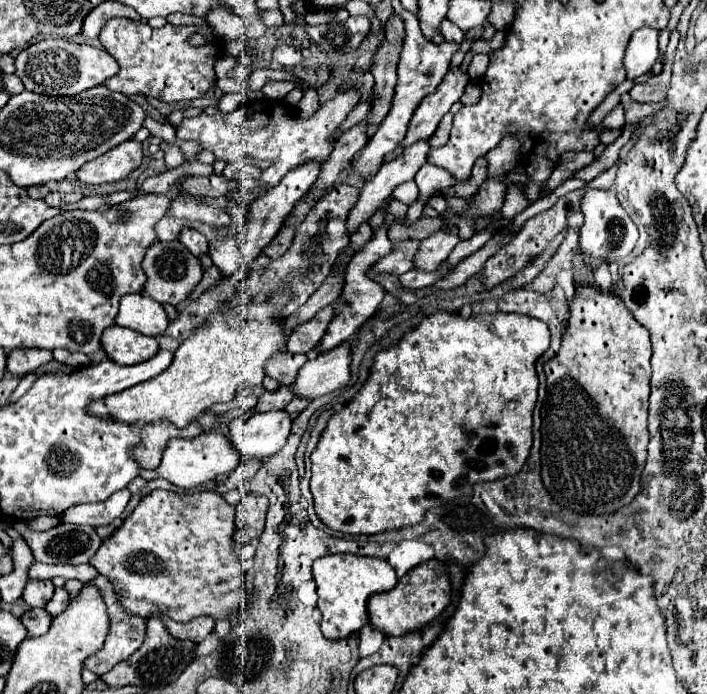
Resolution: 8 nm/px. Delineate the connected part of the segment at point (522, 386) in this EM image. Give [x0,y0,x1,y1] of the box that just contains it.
[311,310,549,534]

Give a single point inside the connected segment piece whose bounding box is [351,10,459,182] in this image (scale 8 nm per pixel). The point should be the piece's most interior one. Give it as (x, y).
(422, 65)

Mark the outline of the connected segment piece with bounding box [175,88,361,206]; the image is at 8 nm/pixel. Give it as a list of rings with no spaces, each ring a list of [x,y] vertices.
[[[351,88],[347,92],[337,94],[335,98],[323,102],[309,118],[301,118],[297,110],[291,110],[291,106],[287,106],[285,102],[275,102],[275,100],[261,100],[261,102],[253,102],[253,100],[245,100],[237,110],[225,114],[225,112],[217,112],[213,116],[207,116],[205,112],[201,112],[195,118],[185,118],[177,128],[175,128],[175,136],[179,140],[193,140],[199,142],[201,148],[211,150],[217,158],[225,160],[225,166],[222,175],[225,178],[236,178],[239,174],[240,166],[245,158],[253,158],[253,160],[269,160],[271,166],[265,168],[261,172],[261,188],[257,190],[235,190],[231,194],[227,194],[227,198],[231,198],[233,202],[237,202],[239,206],[245,206],[249,202],[253,202],[261,192],[267,192],[269,188],[277,186],[281,182],[281,178],[293,170],[295,166],[301,166],[309,160],[321,160],[325,162],[333,150],[333,134],[337,130],[341,130],[343,120],[347,118],[347,114],[351,112],[351,108],[361,100],[361,92]]]

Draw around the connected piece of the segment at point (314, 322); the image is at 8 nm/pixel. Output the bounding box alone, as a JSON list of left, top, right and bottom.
[287,306,333,354]

